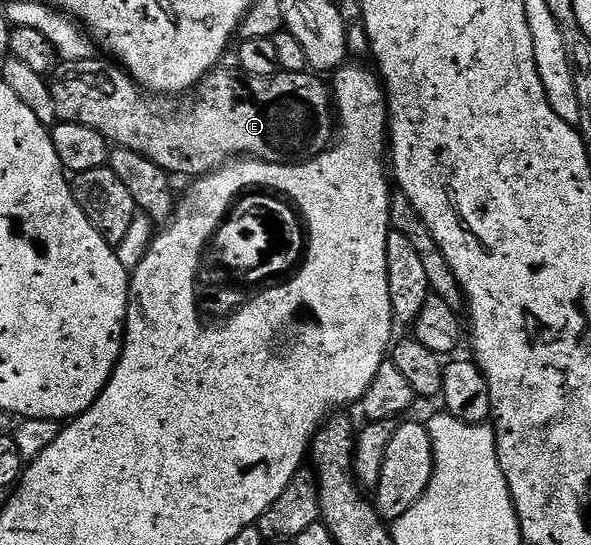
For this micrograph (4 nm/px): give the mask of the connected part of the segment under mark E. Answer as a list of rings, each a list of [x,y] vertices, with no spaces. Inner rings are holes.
[[[97,57],[76,60],[75,62],[59,61],[58,67],[54,70],[52,77],[49,79],[52,100],[56,102],[56,112],[58,113],[58,122],[71,122],[80,124],[84,128],[92,128],[100,132],[100,136],[106,138],[107,143],[115,147],[123,146],[129,150],[140,152],[148,160],[152,160],[160,168],[164,168],[167,174],[177,176],[177,174],[191,174],[191,179],[197,180],[205,175],[213,174],[215,170],[221,170],[227,162],[237,159],[239,156],[249,156],[258,159],[259,162],[281,162],[283,164],[301,164],[309,162],[311,158],[318,157],[328,149],[328,144],[333,143],[336,138],[336,111],[332,101],[331,91],[321,82],[319,75],[314,72],[304,74],[287,74],[279,72],[272,76],[256,76],[253,78],[250,74],[222,70],[215,68],[210,73],[202,77],[201,82],[189,91],[185,96],[175,100],[170,96],[155,96],[142,89],[121,66],[111,64],[109,61],[98,62]]]

